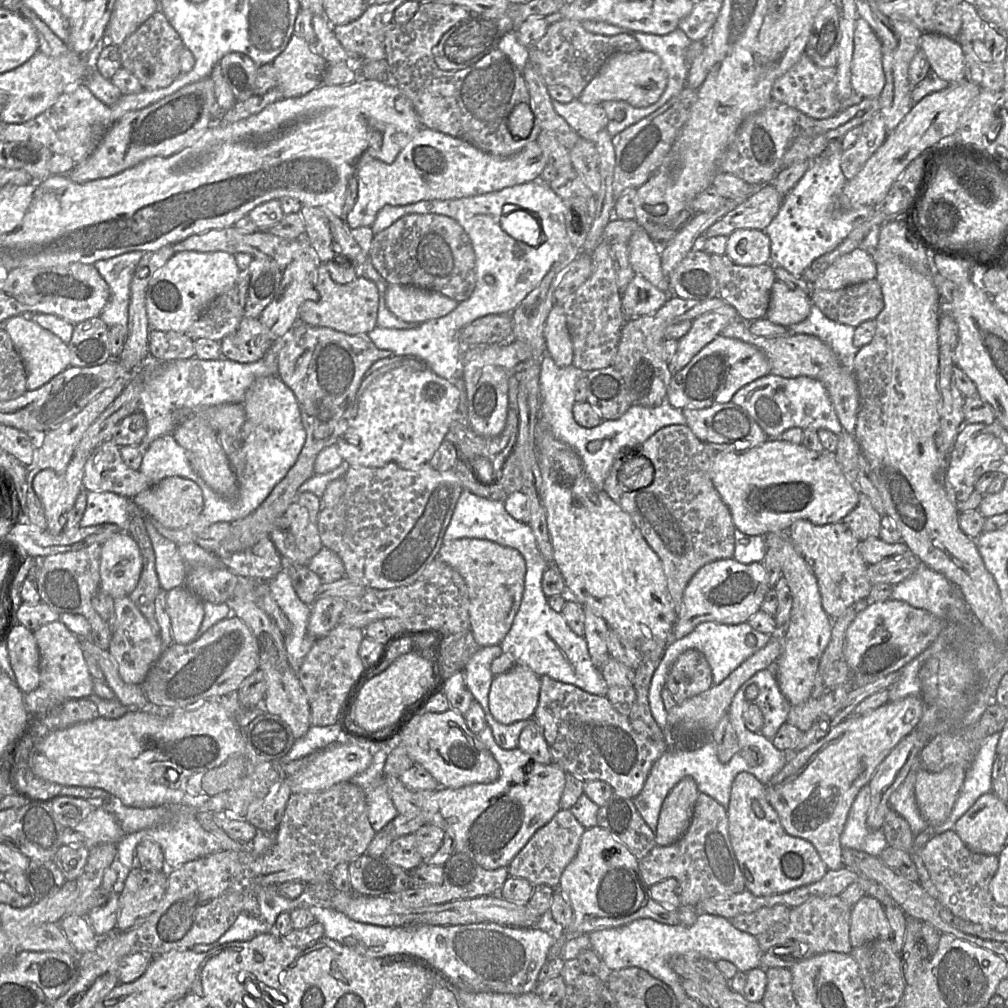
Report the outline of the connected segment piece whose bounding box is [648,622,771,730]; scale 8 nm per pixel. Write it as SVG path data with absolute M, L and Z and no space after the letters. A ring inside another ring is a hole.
M703 622L697 625L693 631L679 640L671 639L670 643L664 650L662 658L655 669L649 687L648 702L653 719L657 725L663 730L667 726L667 711L665 710L661 691L666 687L666 679L668 673L680 654L688 649L700 651L706 658L712 671L713 684L717 685L724 681L737 667L739 667L746 659L753 655L756 651L763 648L770 640L771 635L758 632L752 628L748 622L740 624L721 624L717 622ZM749 634L753 634L756 639L755 646L748 646L746 638Z

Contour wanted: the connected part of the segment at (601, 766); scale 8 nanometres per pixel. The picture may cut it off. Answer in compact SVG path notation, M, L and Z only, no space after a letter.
M545 675L540 677L539 701L533 718L542 731L542 734L547 742L550 754L552 756L552 761L554 763L558 764L566 773L572 774L582 781L604 781L613 788L614 793L630 799L633 799L640 793L653 764L667 751L667 749L669 749L668 742L666 741L666 735L665 740L655 741L648 738L647 736L637 733L631 727L629 718L619 714L613 708L607 697L587 693L574 685L556 681Z

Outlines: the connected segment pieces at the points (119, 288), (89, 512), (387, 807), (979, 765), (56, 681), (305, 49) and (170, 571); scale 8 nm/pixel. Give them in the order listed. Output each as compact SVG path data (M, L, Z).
M132 251L123 253L110 259L99 260L94 263L96 269L107 282L110 289L109 299L99 315L101 319L108 325L108 327L117 325L128 329L130 284L135 269L144 253L144 251Z
M87 491L87 504L79 527L116 524L128 533L129 515L127 512L130 498L110 491Z
M379 784L372 789L364 790L366 795L367 816L374 831L380 832L386 825L399 814L396 810L386 785Z
M1000 733L989 736L982 744L973 763L967 769L965 779L949 818L933 828L934 835L954 830L956 822L984 794L992 792L992 768L997 756Z
M61 621L41 626L33 632L39 649L40 685L64 699L82 699L93 694L93 678L88 670L80 638Z
M296 34L292 35L286 48L273 60L272 65L278 74L277 87L281 90L284 98L303 96L322 85L328 66L326 61Z
M142 510L143 520L155 555L155 570L161 589L169 591L185 586L186 567L178 547L161 535L151 523L151 517Z

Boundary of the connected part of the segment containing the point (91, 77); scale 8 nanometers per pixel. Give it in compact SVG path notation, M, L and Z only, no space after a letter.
M99 40L88 54L88 57L86 57L87 68L84 83L98 100L107 106L111 106L116 103L123 94L110 80L104 78L97 70L96 62L103 47L103 42Z

